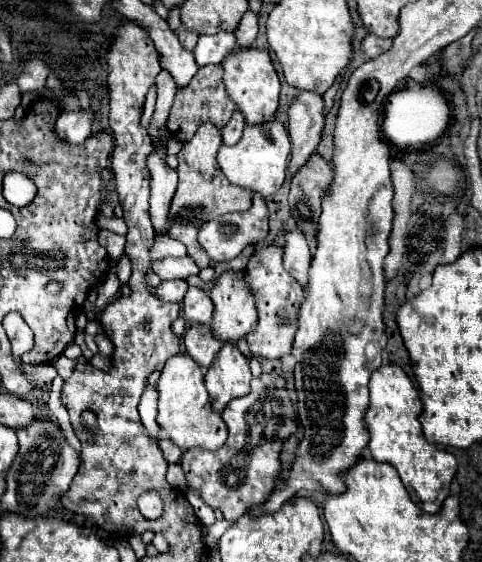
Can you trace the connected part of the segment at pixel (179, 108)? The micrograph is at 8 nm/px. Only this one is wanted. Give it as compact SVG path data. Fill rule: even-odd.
M221 65L201 67L189 85L177 89L177 95L175 95L175 101L173 101L173 107L171 107L171 115L169 115L169 121L167 121L167 129L169 129L171 137L181 141L181 143L187 143L195 135L197 127L201 123L207 123L207 121L215 123L215 127L223 129L225 123L231 119L231 115L235 111L233 101L223 93L225 93L225 87L223 87Z

